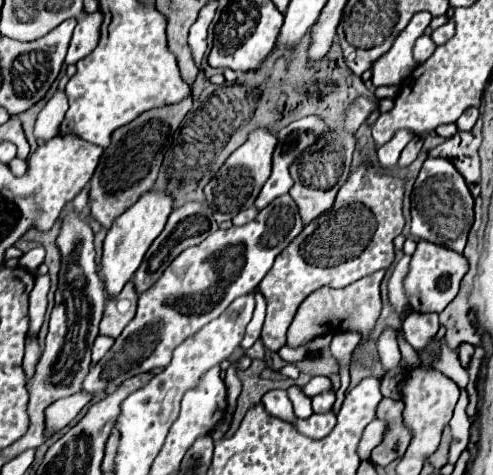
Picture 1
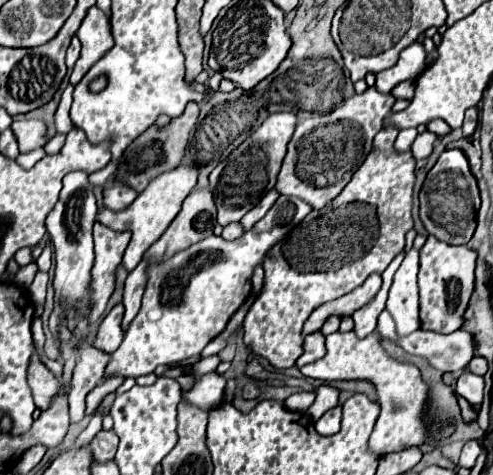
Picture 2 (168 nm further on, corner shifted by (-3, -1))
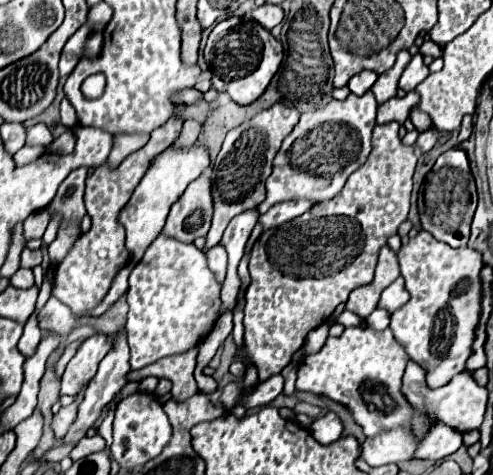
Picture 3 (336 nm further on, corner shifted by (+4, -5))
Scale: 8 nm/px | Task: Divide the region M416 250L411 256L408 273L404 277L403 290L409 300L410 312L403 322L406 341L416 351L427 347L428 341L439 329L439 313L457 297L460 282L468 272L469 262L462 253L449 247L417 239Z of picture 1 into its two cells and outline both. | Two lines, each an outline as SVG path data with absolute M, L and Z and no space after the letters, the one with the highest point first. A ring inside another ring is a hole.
M417 239L416 250L411 256L408 273L404 277L403 290L409 300L410 310L440 313L457 297L460 282L468 272L469 262L462 253L449 247Z
M410 310L403 322L403 331L406 341L416 351L427 347L428 341L434 337L439 329L439 313L421 313Z

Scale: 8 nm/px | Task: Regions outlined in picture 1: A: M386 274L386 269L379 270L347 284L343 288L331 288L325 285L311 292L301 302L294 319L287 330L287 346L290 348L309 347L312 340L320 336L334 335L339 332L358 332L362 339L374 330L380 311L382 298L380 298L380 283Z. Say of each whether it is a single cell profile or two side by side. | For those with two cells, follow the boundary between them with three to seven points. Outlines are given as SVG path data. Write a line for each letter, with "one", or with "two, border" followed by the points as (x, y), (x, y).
A: one

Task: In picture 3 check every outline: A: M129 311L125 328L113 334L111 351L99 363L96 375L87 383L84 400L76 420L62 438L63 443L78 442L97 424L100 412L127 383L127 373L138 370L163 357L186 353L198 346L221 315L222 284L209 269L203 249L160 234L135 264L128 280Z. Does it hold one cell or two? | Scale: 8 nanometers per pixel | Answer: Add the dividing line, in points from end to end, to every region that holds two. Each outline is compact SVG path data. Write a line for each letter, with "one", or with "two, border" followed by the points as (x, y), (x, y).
A: two, border (125, 328), (126, 342), (129, 350), (128, 363), (131, 369)

